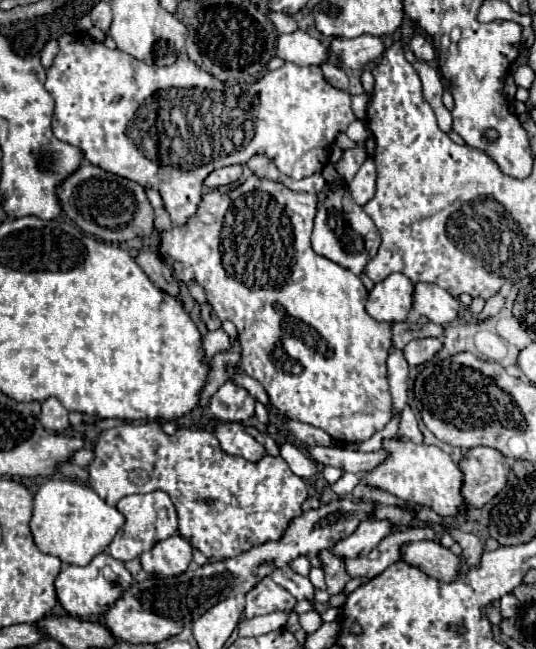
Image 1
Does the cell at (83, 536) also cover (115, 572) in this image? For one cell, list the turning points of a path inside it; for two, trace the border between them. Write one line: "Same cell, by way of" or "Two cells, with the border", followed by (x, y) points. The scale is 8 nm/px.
Two cells, with the border (64, 564), (87, 566), (95, 558), (95, 555), (101, 554), (102, 552), (106, 551)

